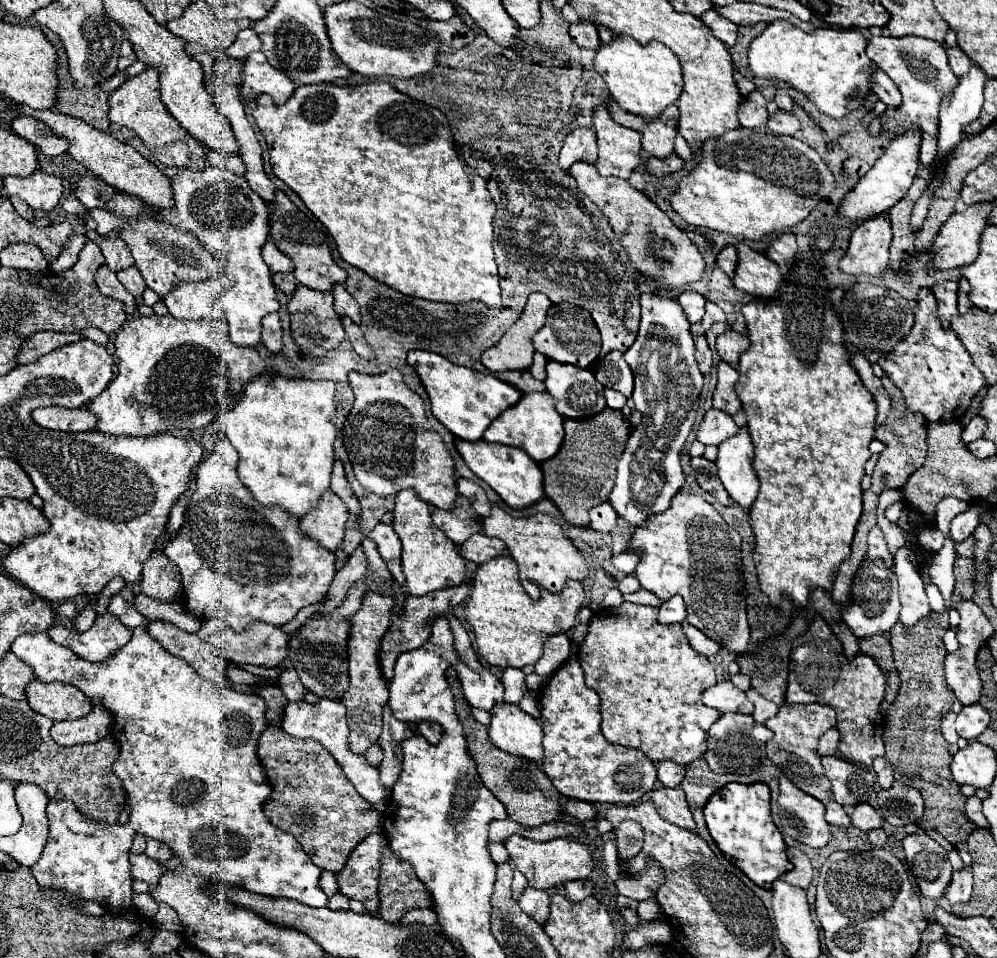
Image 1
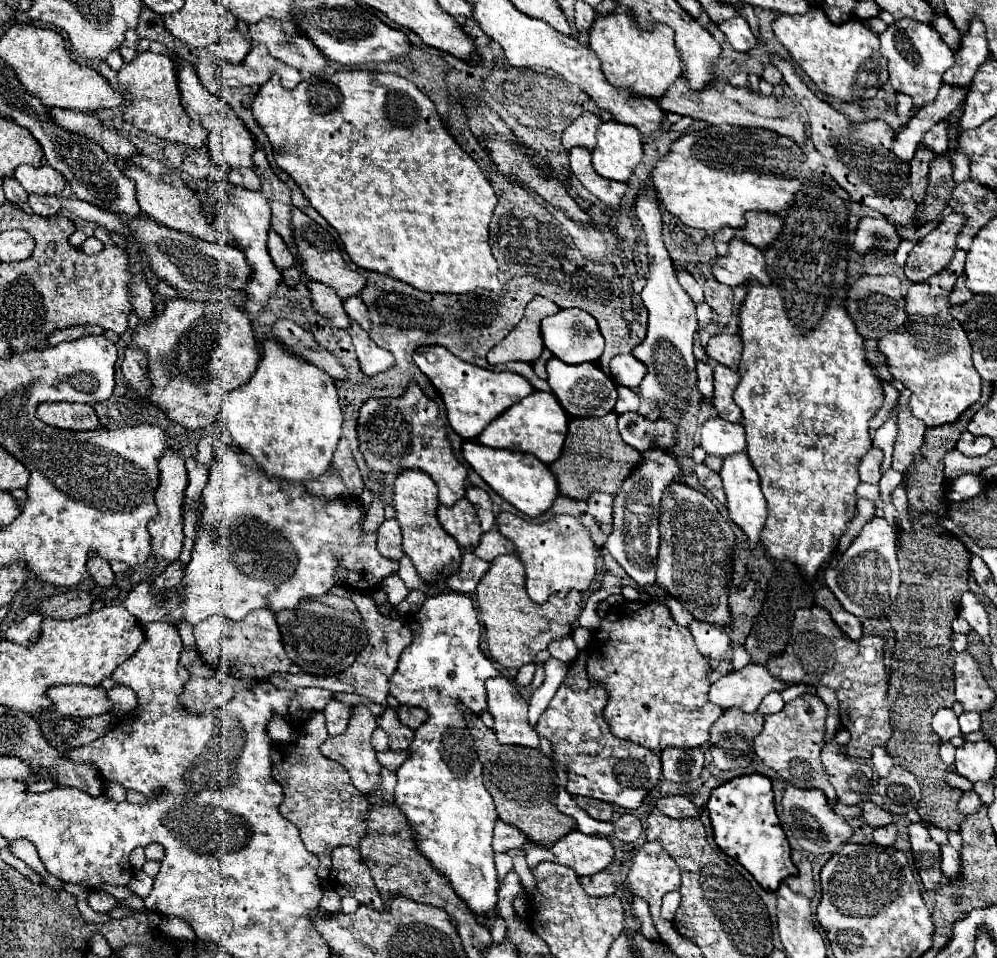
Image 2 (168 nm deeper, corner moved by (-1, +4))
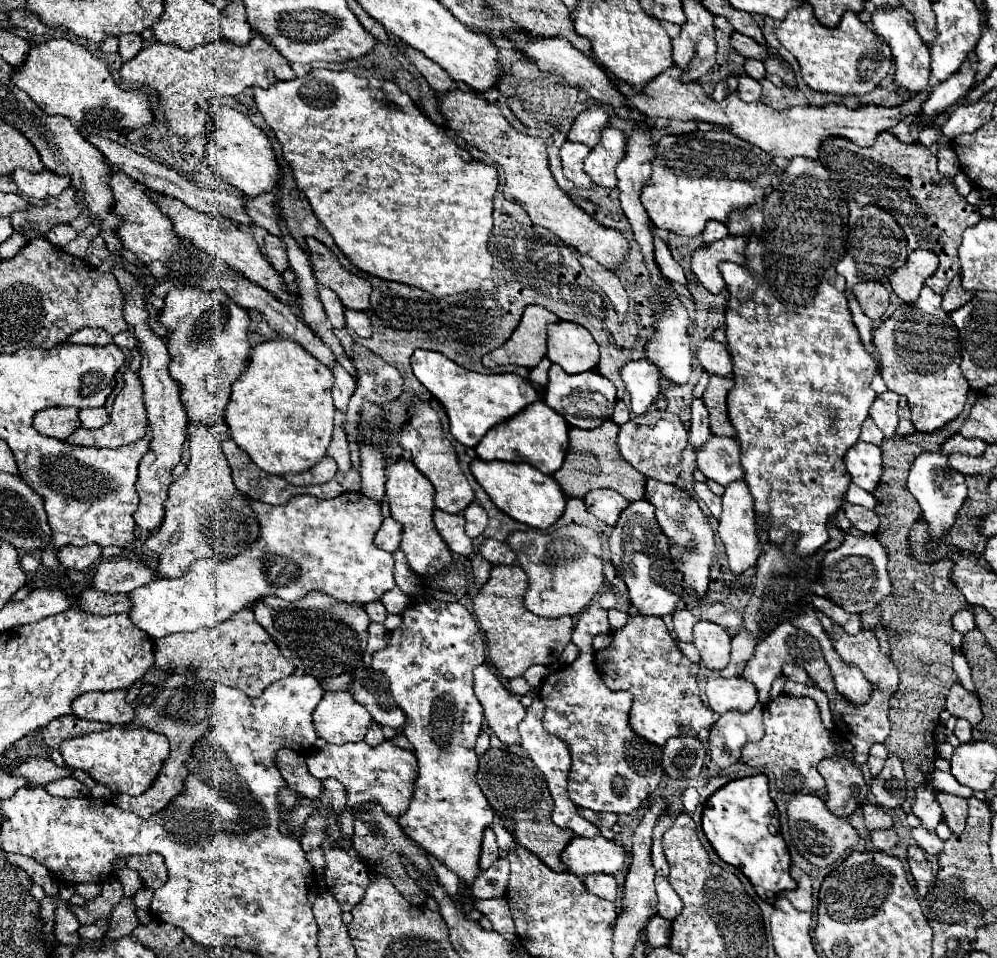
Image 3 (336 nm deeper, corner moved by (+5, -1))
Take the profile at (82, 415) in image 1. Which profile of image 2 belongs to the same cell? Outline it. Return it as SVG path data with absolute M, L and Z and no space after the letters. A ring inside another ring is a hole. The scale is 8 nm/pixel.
M44 402L36 410L38 420L62 430L96 430L100 426L94 406L70 402Z

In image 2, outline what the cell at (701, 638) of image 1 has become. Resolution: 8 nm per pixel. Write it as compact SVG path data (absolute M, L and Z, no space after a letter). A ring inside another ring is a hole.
M694 620L690 624L690 632L696 640L700 654L704 654L710 660L720 660L724 656L724 652L728 650L728 646L732 644L726 628L722 628L722 626L714 626L714 624Z

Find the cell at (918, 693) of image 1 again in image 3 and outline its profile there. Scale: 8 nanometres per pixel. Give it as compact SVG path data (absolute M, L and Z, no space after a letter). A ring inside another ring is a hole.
M970 391L968 401L964 407L964 413L944 425L944 429L938 429L936 433L914 433L912 437L892 437L880 445L882 459L884 459L884 473L880 477L880 485L872 491L878 499L878 517L880 527L876 531L876 537L884 541L888 549L888 573L892 577L892 593L880 603L882 609L882 621L884 629L888 633L888 641L892 647L890 659L896 665L900 673L900 685L896 693L890 697L890 737L884 741L890 755L896 755L906 771L906 789L908 789L908 801L910 805L916 803L916 789L920 783L926 783L932 771L934 771L934 759L936 759L936 741L934 731L938 727L938 715L946 709L944 699L948 695L950 685L958 679L952 671L952 645L950 645L950 633L952 627L952 615L964 607L966 599L952 581L952 567L954 561L950 557L922 563L916 561L910 553L910 527L922 517L922 509L914 495L906 487L906 477L912 467L912 461L926 451L940 453L942 445L956 433L960 433L960 427L964 425L964 419L970 415L972 405L976 403L978 393Z

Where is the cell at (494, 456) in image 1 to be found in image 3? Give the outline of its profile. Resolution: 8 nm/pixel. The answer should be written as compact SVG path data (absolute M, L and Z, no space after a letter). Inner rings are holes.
M472 459L470 471L480 483L480 487L488 493L492 503L510 515L512 519L534 527L534 529L546 529L550 527L564 511L566 497L556 483L554 477L540 473L536 467L528 463L508 463L508 461L482 461L482 459Z

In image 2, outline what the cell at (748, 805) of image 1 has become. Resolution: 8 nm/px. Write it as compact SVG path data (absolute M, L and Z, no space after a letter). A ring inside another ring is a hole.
M738 776L718 786L706 806L718 848L738 860L758 880L758 884L762 884L762 888L774 892L788 876L796 874L796 866L790 860L788 838L776 816L772 782L768 776Z

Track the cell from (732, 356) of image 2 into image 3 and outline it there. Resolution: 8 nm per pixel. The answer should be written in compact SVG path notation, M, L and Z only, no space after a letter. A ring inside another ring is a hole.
M714 339L702 341L698 345L696 357L698 357L700 365L704 367L704 371L708 371L708 373L716 373L716 375L730 375L732 373L732 359L730 359L726 345L722 345Z

